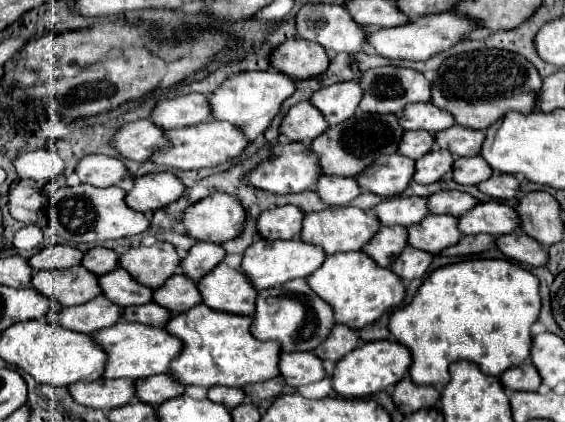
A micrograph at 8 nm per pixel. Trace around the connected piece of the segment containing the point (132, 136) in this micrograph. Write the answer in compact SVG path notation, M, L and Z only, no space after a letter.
M135 120L123 124L109 144L119 152L121 158L145 162L155 150L165 148L169 140L163 136L163 130L153 126L151 120Z

